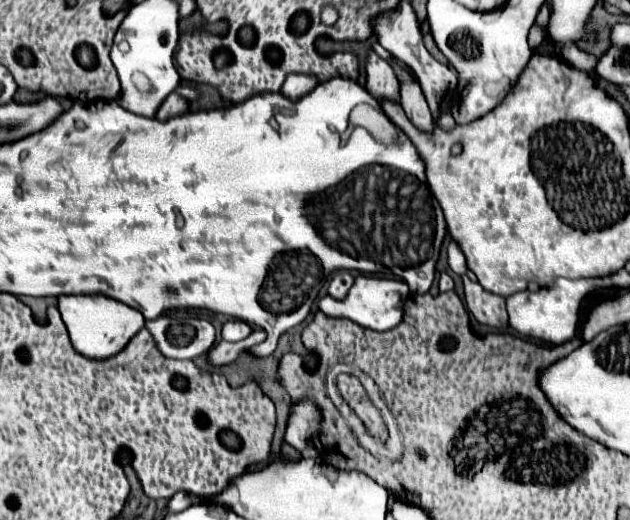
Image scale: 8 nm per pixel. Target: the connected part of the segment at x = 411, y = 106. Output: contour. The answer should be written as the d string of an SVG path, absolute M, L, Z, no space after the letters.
M393 66L395 74L401 82L401 108L405 110L407 118L417 126L421 132L433 132L435 122L429 112L429 106L425 102L425 96L421 92L421 86L413 80L413 76L399 66Z

